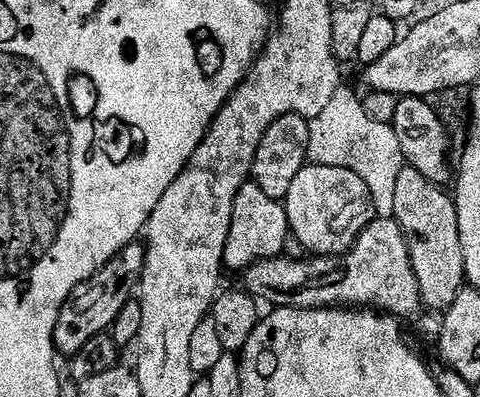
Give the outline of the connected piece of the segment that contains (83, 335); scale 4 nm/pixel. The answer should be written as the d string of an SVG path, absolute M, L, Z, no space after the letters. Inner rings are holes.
M140 242L126 245L117 256L110 258L110 262L106 262L104 268L99 268L92 277L73 290L58 314L58 322L52 335L57 353L61 357L76 357L86 346L86 342L111 329L114 318L118 318L122 306L126 306L134 289L139 285L140 275L144 269L144 250L145 245Z

